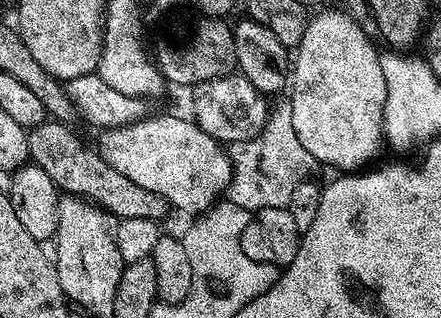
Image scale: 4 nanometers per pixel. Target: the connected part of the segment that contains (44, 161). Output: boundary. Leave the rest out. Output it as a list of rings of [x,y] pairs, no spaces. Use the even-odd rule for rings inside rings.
[[[40,120],[35,125],[36,127],[28,130],[29,159],[38,168],[42,168],[42,172],[46,172],[46,176],[50,176],[50,180],[54,180],[61,191],[96,201],[119,219],[142,217],[160,222],[168,212],[171,213],[172,207],[167,199],[149,189],[141,188],[116,168],[110,168],[99,151],[95,147],[90,148],[71,130],[73,127],[69,123]]]

